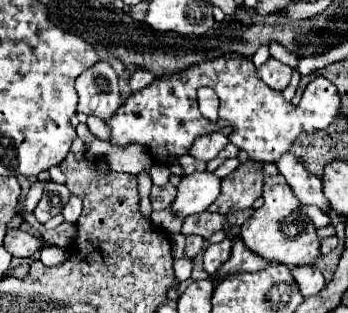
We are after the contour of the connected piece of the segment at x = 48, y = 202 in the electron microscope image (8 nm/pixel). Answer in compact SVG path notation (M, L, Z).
M47 183L45 185L45 191L43 191L43 197L39 201L39 205L35 207L35 219L39 223L45 223L49 221L51 217L59 215L65 207L65 203L69 201L71 193L65 185L57 185L57 183Z

